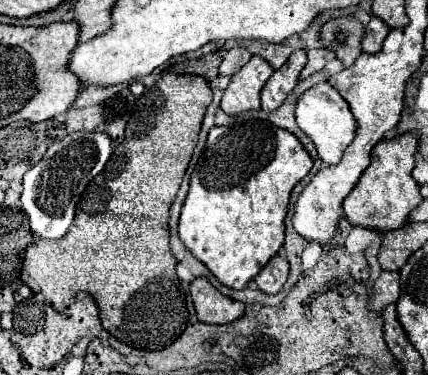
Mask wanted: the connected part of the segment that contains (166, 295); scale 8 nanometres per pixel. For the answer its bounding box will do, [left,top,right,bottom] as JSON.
[20,72,212,350]

